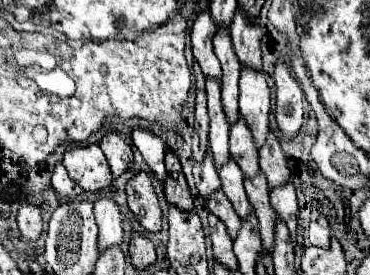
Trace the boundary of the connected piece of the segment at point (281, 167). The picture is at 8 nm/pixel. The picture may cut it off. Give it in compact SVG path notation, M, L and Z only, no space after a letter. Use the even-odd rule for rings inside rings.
M268 131L266 143L260 147L260 169L266 173L268 187L274 187L278 183L286 183L286 179L290 175L286 155L284 155L274 131Z

